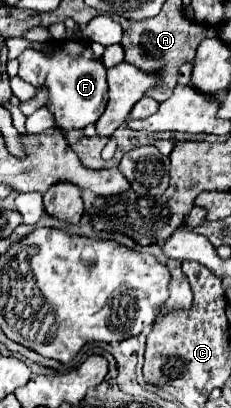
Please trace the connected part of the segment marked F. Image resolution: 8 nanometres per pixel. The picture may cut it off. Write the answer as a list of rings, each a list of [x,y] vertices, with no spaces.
[[[65,40],[65,42],[45,42],[43,50],[35,50],[33,46],[25,48],[19,54],[19,76],[33,84],[33,86],[47,86],[49,88],[49,104],[47,108],[53,112],[55,122],[63,130],[71,128],[85,128],[91,122],[97,122],[107,104],[107,68],[103,66],[101,58],[97,58],[87,40]]]

